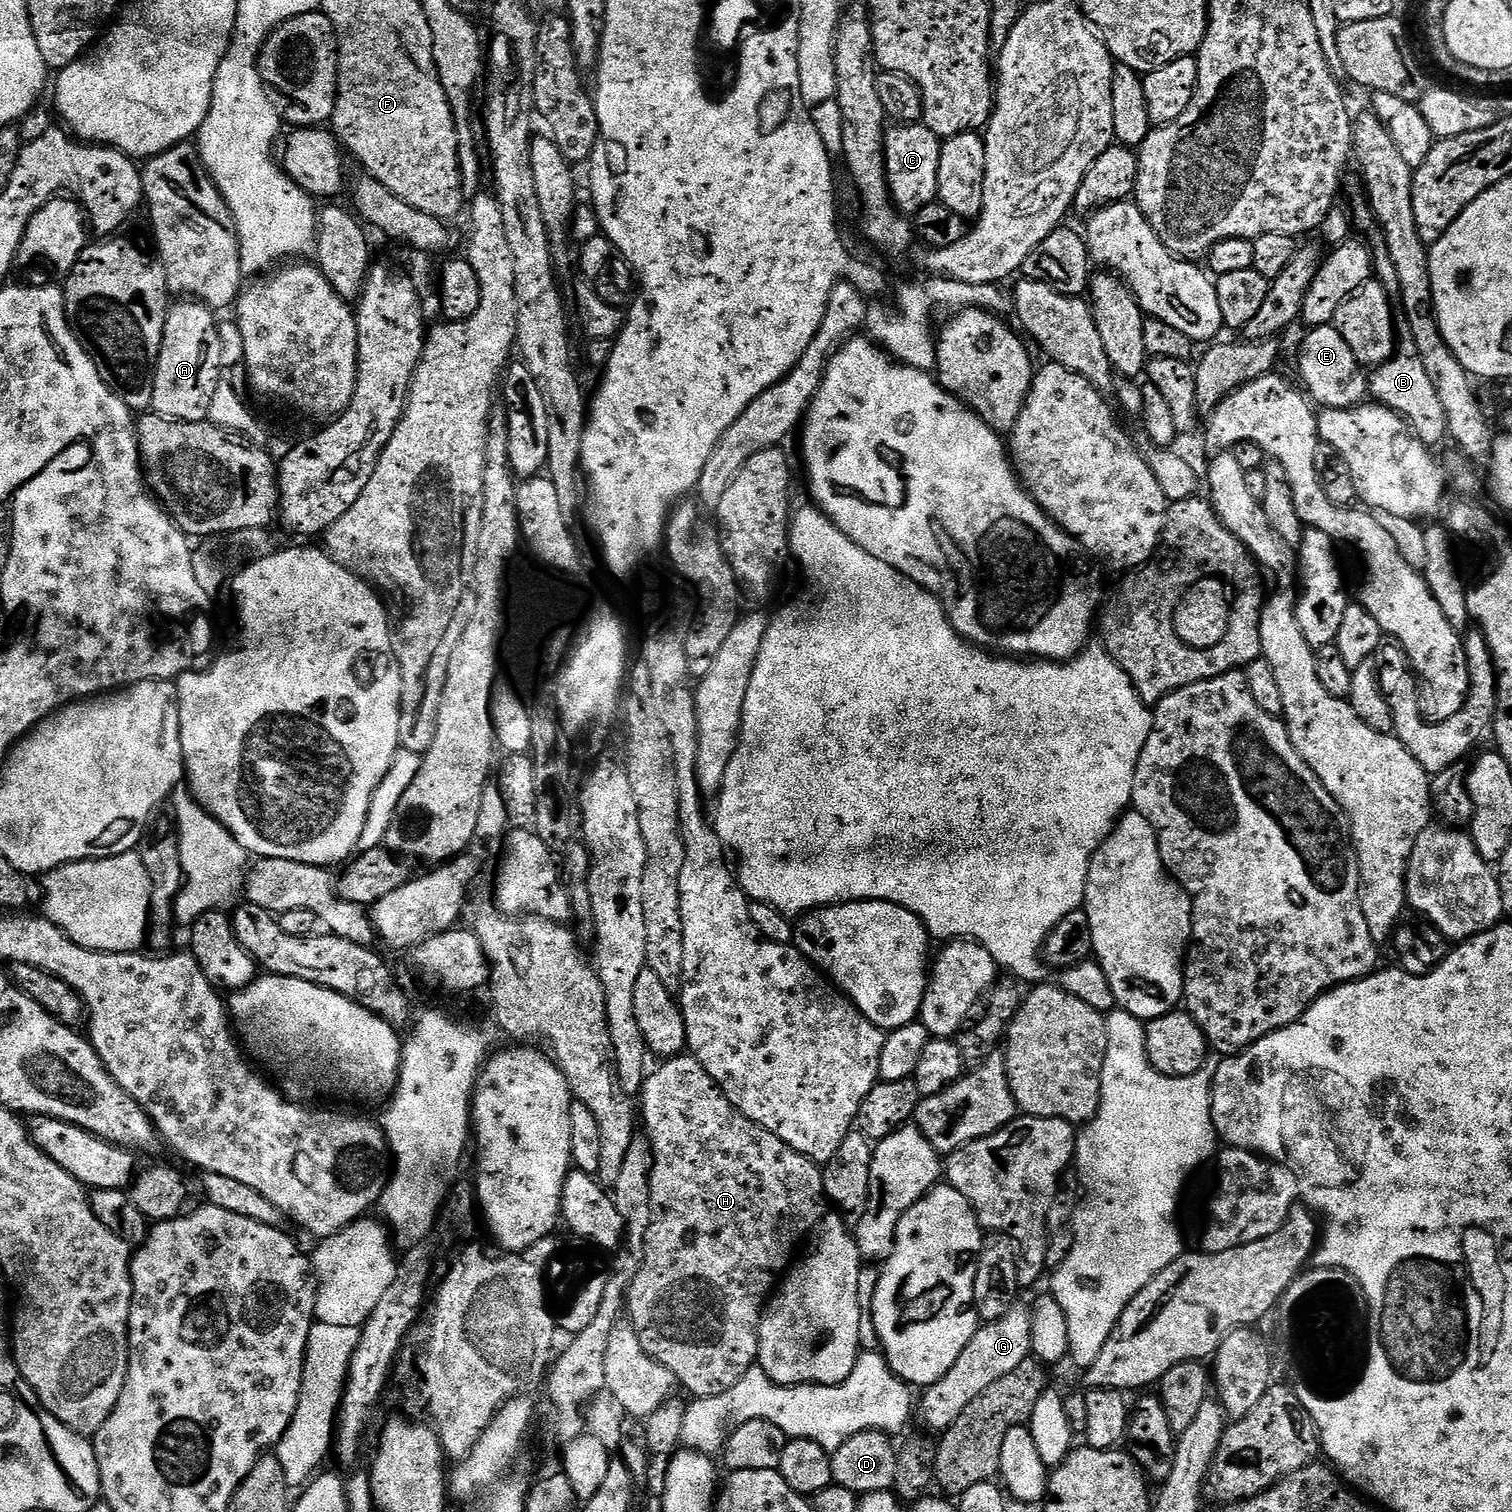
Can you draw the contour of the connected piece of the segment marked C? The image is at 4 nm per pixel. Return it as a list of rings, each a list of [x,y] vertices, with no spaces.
[[[919,124],[892,126],[884,134],[884,161],[888,171],[888,185],[892,201],[905,214],[915,214],[922,206],[938,200],[938,162],[940,161],[941,137]]]

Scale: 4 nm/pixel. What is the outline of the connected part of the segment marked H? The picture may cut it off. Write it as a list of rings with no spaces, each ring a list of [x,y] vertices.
[[[681,1054],[665,1059],[660,1069],[649,1071],[644,1088],[638,1097],[638,1108],[642,1113],[642,1124],[646,1129],[648,1140],[652,1144],[652,1224],[644,1233],[644,1256],[640,1269],[631,1277],[626,1297],[626,1316],[632,1328],[638,1334],[638,1342],[646,1354],[654,1357],[659,1364],[666,1366],[674,1374],[677,1385],[689,1392],[689,1397],[713,1396],[722,1394],[734,1386],[757,1363],[760,1340],[760,1318],[777,1287],[778,1281],[789,1271],[793,1263],[792,1255],[796,1247],[807,1241],[810,1234],[826,1215],[826,1197],[824,1194],[824,1173],[816,1161],[798,1154],[782,1138],[770,1134],[762,1126],[750,1122],[726,1098],[726,1094],[716,1085],[714,1078],[691,1054]]]

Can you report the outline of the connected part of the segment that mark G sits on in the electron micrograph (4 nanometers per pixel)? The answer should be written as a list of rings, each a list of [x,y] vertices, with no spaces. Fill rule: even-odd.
[[[1013,1306],[1008,1313],[997,1320],[989,1320],[981,1323],[976,1329],[974,1338],[958,1354],[958,1362],[946,1370],[946,1374],[938,1382],[934,1382],[929,1388],[923,1389],[921,1398],[918,1400],[918,1416],[924,1419],[924,1424],[928,1428],[933,1428],[936,1434],[943,1433],[951,1428],[952,1423],[982,1394],[982,1390],[987,1390],[1012,1371],[1018,1370],[1022,1362],[1026,1362],[1033,1355],[1031,1344],[1031,1311],[1027,1307]]]

